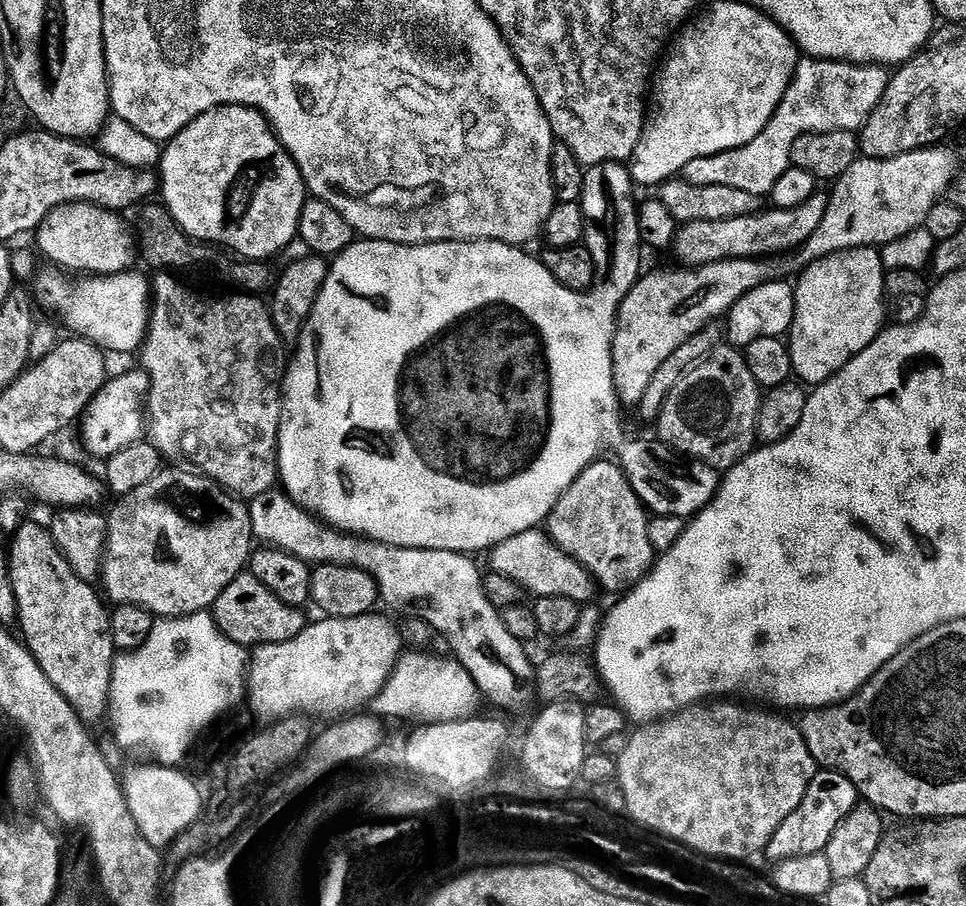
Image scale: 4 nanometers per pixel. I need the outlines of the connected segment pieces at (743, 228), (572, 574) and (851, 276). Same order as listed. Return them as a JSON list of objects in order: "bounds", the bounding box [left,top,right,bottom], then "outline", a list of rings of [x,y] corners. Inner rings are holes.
[{"bounds":[674,194,825,266],"outline":[[[817,194],[810,197],[805,204],[792,209],[772,206],[757,212],[756,215],[733,220],[681,223],[674,237],[676,256],[681,260],[681,265],[697,266],[717,263],[720,260],[768,258],[764,256],[776,256],[779,252],[791,253],[816,233],[824,217],[825,203],[825,197]]]},{"bounds":[491,529,598,604],"outline":[[[541,529],[524,531],[491,549],[491,569],[521,584],[527,593],[535,597],[567,597],[579,604],[594,600],[598,586],[588,571],[572,556],[557,547],[550,536]]]},{"bounds":[790,248,886,386],"outline":[[[851,248],[837,256],[827,256],[807,265],[795,285],[796,313],[790,329],[793,373],[805,385],[819,386],[826,383],[847,366],[862,350],[872,345],[886,324],[884,310],[884,285],[882,277],[886,269],[881,253],[876,248]]]}]

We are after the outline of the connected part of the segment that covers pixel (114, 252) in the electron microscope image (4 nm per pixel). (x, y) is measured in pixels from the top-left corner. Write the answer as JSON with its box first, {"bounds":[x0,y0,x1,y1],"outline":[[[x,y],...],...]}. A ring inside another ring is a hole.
{"bounds":[35,202,138,275],"outline":[[[72,202],[53,208],[39,226],[35,235],[39,250],[57,267],[69,270],[84,270],[86,274],[112,275],[131,269],[138,258],[138,243],[135,233],[126,226],[117,211],[110,211],[90,202]]]}

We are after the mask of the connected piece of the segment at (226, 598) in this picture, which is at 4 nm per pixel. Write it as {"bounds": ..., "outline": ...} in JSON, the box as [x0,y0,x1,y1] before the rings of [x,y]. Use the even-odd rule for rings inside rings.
{"bounds":[210,570,306,646],"outline":[[[248,570],[241,571],[239,576],[230,581],[210,609],[221,634],[243,646],[286,642],[294,638],[306,626],[306,619],[300,612],[302,611],[297,605],[278,598],[278,594],[274,594]]]}

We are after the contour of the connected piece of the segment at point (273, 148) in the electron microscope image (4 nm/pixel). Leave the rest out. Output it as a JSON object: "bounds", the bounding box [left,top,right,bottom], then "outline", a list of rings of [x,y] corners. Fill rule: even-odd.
{"bounds":[158,104,306,262],"outline":[[[223,104],[221,108],[215,108],[206,114],[202,114],[198,118],[194,118],[194,122],[190,122],[185,126],[173,140],[167,141],[166,147],[162,152],[162,159],[158,165],[158,177],[159,183],[162,185],[162,193],[164,192],[164,197],[162,197],[163,205],[173,216],[174,222],[193,241],[207,242],[206,240],[213,240],[216,244],[225,244],[226,247],[233,248],[238,254],[236,256],[243,258],[245,261],[264,262],[268,260],[266,259],[267,256],[272,256],[275,252],[282,251],[291,240],[295,241],[297,239],[300,231],[300,211],[306,199],[304,179],[298,170],[298,166],[294,162],[294,158],[285,150],[284,145],[276,137],[275,132],[272,131],[271,124],[260,113],[259,108],[247,108],[245,104]],[[239,188],[241,192],[241,204],[236,204],[232,208],[232,195]]]}

